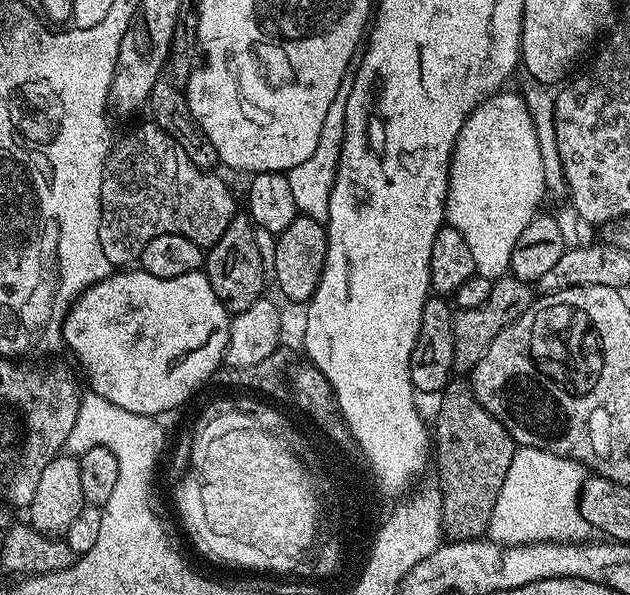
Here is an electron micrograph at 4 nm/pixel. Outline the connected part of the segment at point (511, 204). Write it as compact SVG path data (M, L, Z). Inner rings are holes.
M502 90L496 96L477 105L453 147L453 161L449 164L449 193L445 199L445 218L448 227L463 234L463 242L475 258L476 275L488 280L500 280L509 272L511 254L519 234L538 215L541 199L545 196L545 160L541 157L541 144L537 141L537 128L527 105L517 92Z

